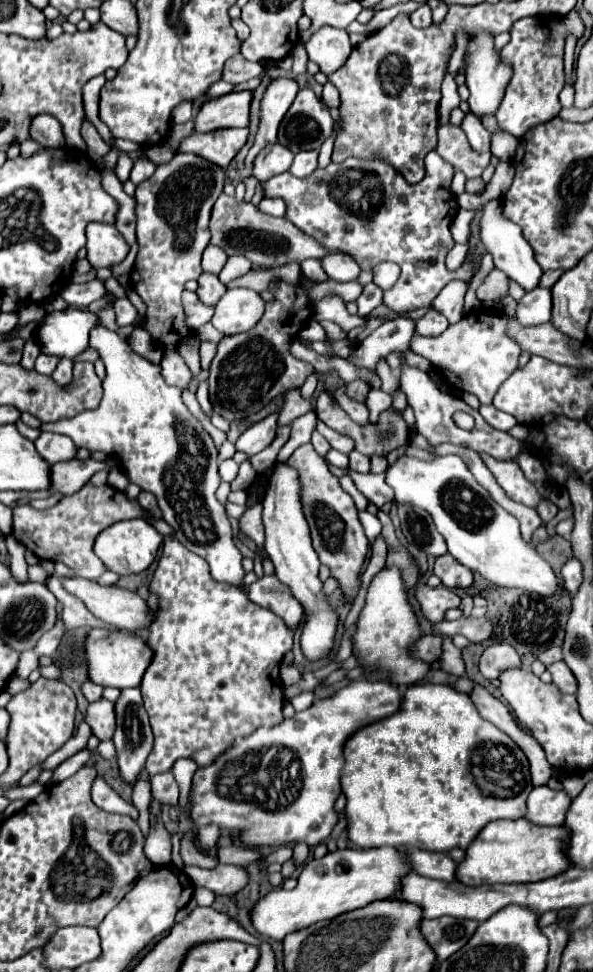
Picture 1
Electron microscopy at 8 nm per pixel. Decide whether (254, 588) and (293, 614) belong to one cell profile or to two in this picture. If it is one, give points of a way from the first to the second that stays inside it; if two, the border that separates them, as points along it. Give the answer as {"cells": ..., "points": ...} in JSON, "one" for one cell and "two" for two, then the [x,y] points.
{"cells":"one","points":[[267,597],[292,606]]}

